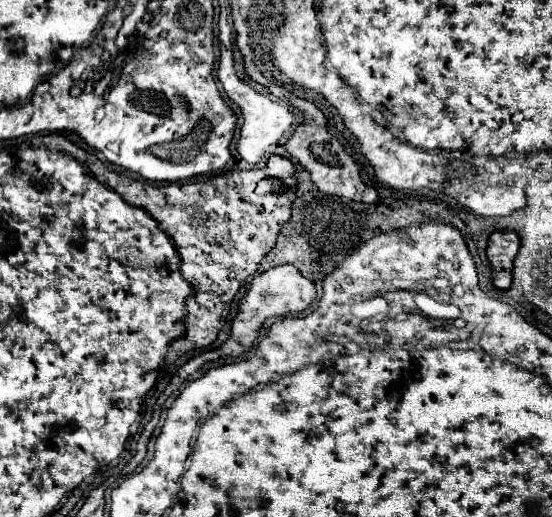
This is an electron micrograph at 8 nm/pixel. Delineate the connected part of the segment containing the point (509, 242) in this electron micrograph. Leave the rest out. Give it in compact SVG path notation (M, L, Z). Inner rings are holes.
M496 230L488 240L488 260L494 274L494 286L508 290L512 282L514 258L520 248L520 238L514 230Z

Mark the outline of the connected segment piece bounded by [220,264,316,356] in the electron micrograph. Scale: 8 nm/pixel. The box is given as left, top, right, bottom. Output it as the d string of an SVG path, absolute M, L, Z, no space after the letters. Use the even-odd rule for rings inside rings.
M284 264L272 270L266 270L264 274L258 274L246 296L240 300L238 314L232 322L230 338L220 346L220 356L240 356L242 352L248 352L252 348L252 342L258 336L258 328L264 324L264 320L272 316L288 316L290 312L302 312L306 310L312 300L316 298L316 288L310 280L306 280L294 266Z

